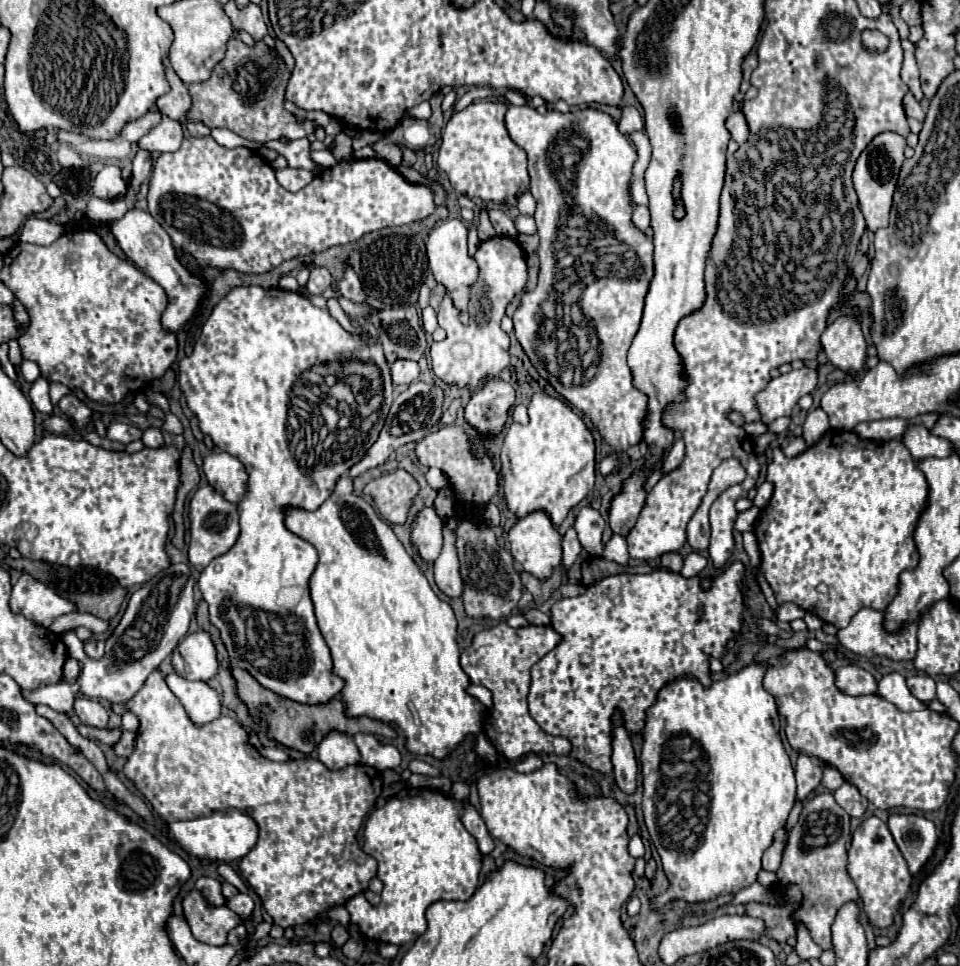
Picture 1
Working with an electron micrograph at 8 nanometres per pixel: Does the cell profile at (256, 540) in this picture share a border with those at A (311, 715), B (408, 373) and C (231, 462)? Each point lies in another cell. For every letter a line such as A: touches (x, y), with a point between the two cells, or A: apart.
A: touches (281, 695)
B: touches (391, 375)
C: touches (244, 469)

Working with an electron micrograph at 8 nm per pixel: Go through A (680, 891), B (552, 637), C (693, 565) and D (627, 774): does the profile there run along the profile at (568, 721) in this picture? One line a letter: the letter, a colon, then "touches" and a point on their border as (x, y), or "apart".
A: touches (664, 686)
B: touches (530, 687)
C: touches (688, 577)
D: touches (612, 737)

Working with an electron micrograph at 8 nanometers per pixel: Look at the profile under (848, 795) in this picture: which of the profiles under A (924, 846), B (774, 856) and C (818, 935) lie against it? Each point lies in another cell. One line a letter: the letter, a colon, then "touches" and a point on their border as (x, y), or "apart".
A: apart
B: apart
C: touches (840, 805)

